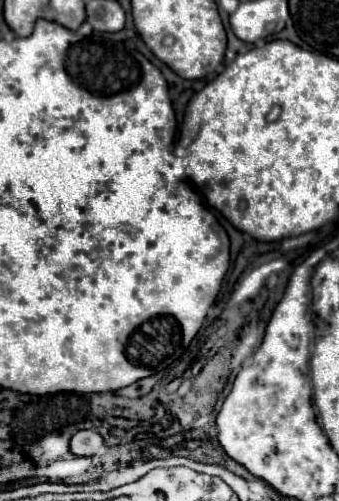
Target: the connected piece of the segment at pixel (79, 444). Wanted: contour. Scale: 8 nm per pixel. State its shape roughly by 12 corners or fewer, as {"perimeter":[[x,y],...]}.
{"perimeter":[[83,429],[71,437],[71,453],[93,457],[103,449],[103,437]]}

